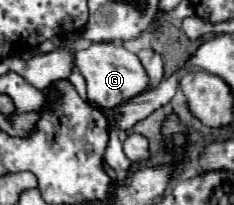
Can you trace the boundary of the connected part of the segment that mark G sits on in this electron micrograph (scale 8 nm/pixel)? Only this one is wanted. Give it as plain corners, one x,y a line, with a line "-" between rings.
114,41
90,43
86,49
74,51
74,67
86,79
88,101
96,107
116,107
118,103
136,97
148,87
148,77
138,57

